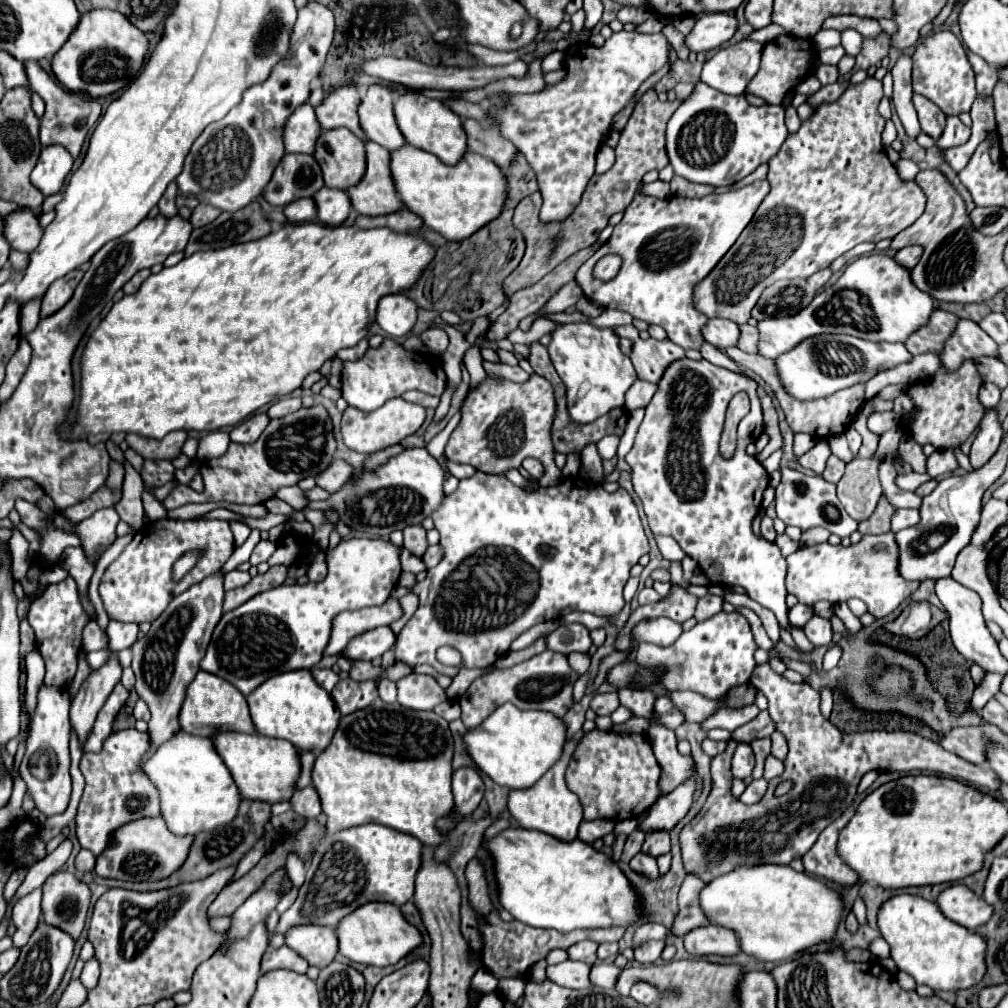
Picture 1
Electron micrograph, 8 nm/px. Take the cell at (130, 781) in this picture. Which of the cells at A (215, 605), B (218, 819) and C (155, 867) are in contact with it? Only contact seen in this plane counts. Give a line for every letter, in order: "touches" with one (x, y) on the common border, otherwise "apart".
A: touches (150, 746)
B: touches (155, 785)
C: touches (124, 825)

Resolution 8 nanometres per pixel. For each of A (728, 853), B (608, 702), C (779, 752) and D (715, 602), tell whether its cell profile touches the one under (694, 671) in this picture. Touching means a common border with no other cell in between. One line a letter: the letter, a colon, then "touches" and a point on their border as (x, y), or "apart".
A: touches (752, 673)
B: apart
C: apart
D: touches (710, 617)

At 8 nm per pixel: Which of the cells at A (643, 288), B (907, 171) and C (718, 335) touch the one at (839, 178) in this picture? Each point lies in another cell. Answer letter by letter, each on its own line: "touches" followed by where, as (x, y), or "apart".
A: touches (727, 251)
B: touches (899, 176)
C: touches (724, 318)

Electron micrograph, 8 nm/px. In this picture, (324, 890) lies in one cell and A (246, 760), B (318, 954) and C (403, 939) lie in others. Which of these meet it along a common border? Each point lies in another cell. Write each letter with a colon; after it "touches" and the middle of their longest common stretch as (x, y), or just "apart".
A: apart
B: touches (309, 923)
C: touches (367, 903)

